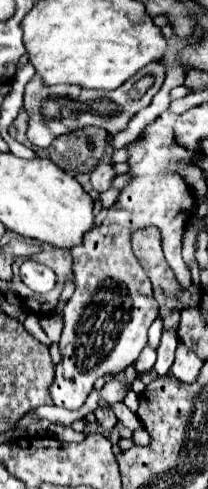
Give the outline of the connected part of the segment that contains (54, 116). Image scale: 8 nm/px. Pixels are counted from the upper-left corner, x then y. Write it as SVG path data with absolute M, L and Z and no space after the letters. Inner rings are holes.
M152 62L148 66L144 66L140 72L136 72L136 76L132 76L130 80L126 80L120 88L116 90L86 90L80 86L70 86L70 84L58 84L58 86L44 86L44 82L40 80L40 76L36 74L24 90L24 110L30 116L30 124L28 124L28 140L38 146L38 148L46 148L50 146L50 142L56 136L74 132L82 126L100 126L106 128L110 134L118 134L120 130L124 130L130 122L130 118L144 108L152 96L160 90L162 82L164 82L164 66L160 62ZM144 76L152 76L154 84L148 88L148 92L140 98L140 100L132 100L128 98L128 92L132 90L132 86L144 78Z

